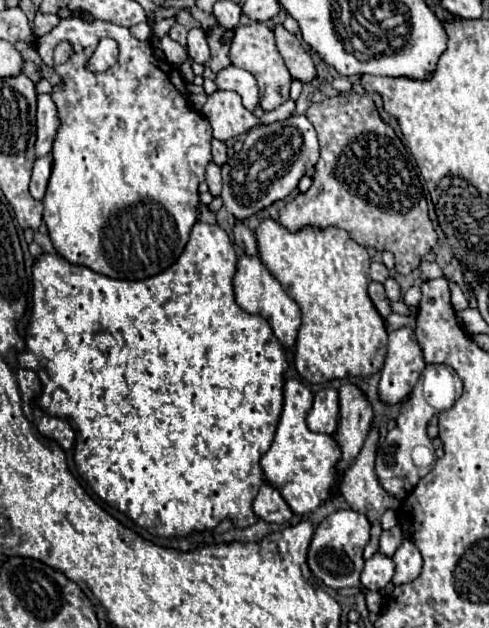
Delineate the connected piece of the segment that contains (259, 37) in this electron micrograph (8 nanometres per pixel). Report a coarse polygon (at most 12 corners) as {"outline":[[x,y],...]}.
{"outline":[[263,23],[235,29],[229,57],[257,79],[261,109],[289,99],[291,75]]}

